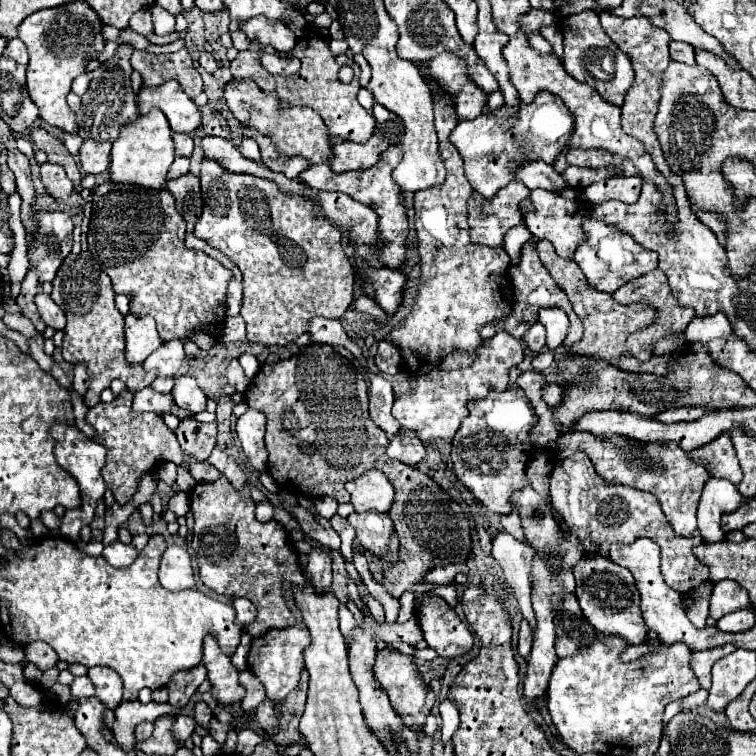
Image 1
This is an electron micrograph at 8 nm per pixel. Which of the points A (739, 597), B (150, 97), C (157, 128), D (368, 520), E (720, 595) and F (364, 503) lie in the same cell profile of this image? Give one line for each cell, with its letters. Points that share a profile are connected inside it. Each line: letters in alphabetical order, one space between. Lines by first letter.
A E
B
C
D
F

